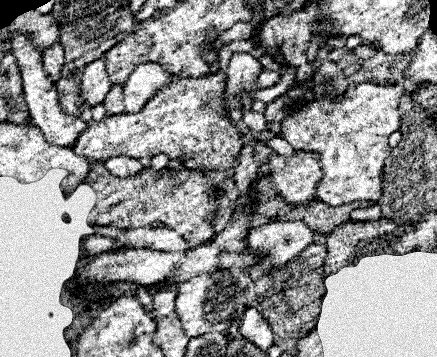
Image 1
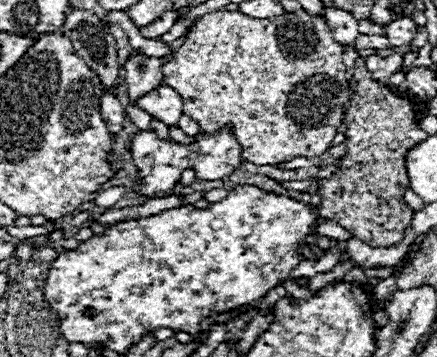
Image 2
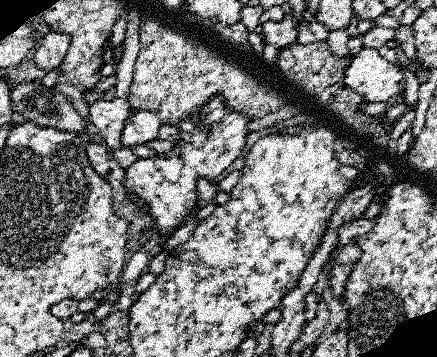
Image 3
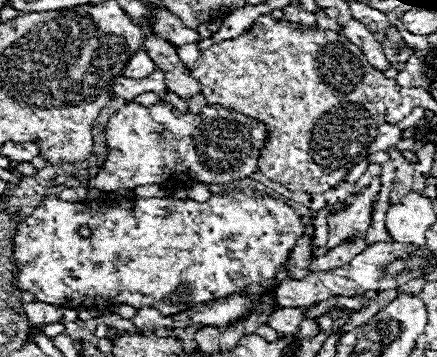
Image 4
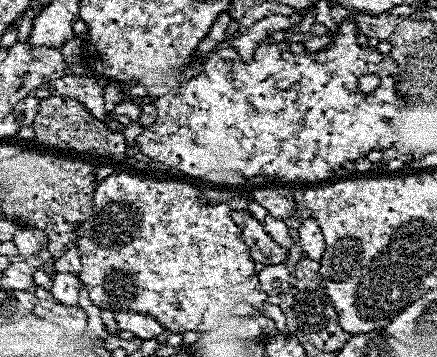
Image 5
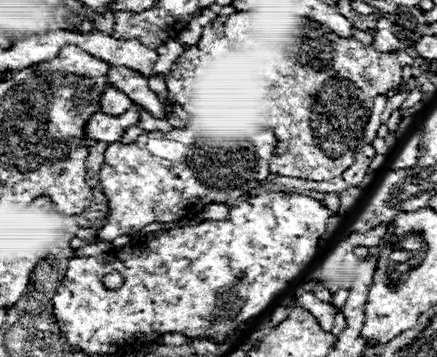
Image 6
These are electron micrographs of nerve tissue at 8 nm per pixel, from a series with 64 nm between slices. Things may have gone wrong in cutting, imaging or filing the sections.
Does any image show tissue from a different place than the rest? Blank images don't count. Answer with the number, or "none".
1

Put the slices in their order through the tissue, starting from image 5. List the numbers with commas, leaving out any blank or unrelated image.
5, 2, 3, 4, 6

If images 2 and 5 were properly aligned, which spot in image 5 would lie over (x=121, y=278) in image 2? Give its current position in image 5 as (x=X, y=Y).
(x=332, y=110)

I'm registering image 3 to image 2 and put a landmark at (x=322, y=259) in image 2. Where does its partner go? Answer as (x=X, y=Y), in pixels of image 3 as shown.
(x=362, y=172)

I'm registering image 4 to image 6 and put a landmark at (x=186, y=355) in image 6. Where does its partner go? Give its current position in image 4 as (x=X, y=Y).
(x=130, y=329)

